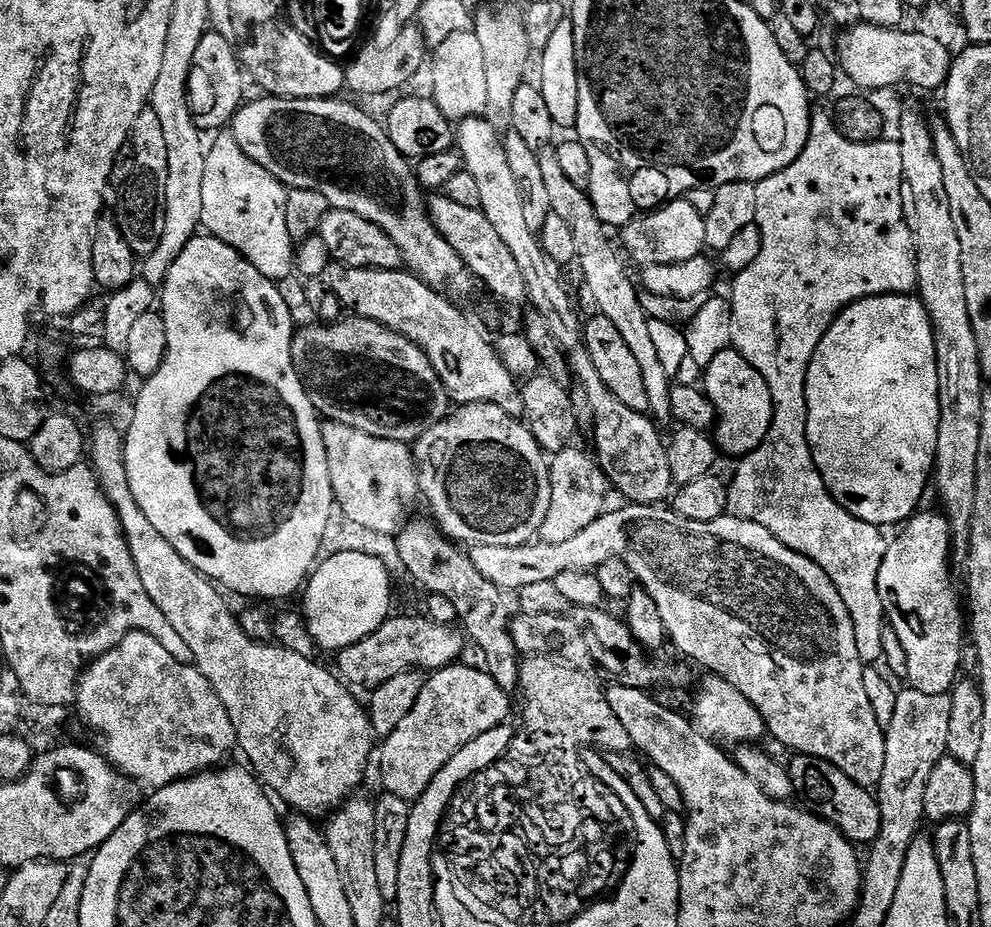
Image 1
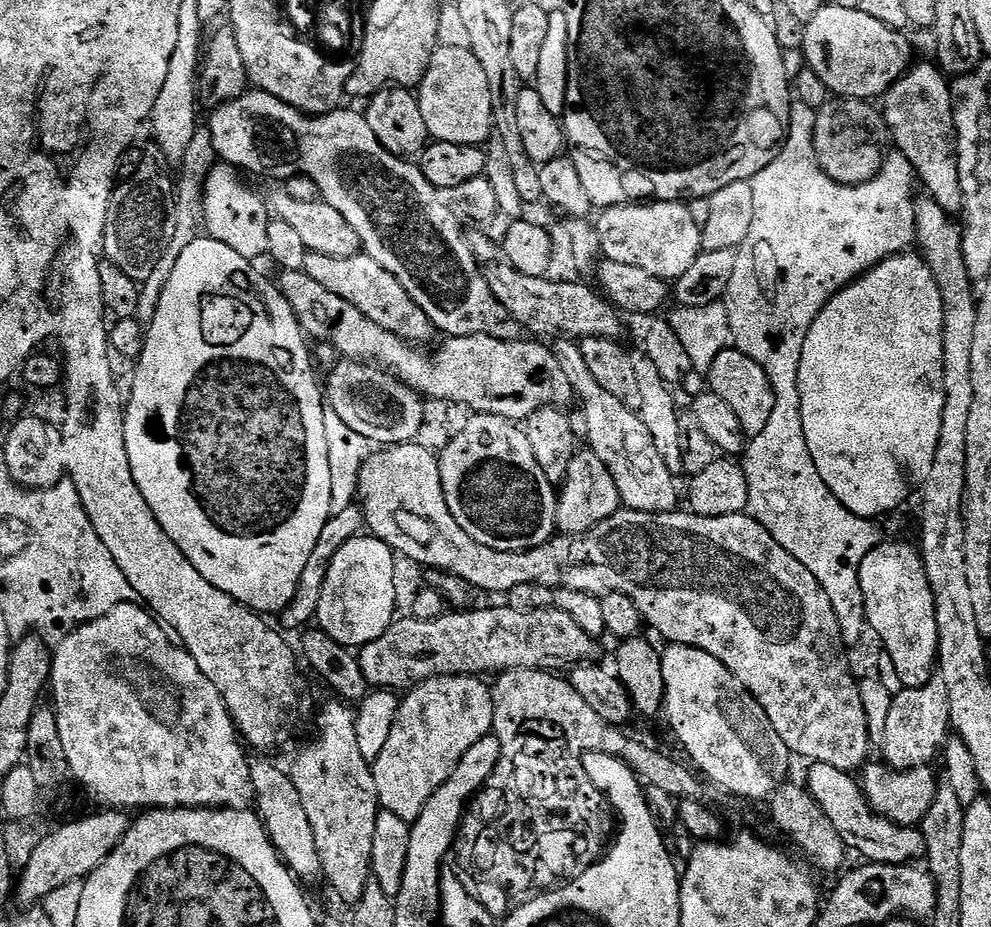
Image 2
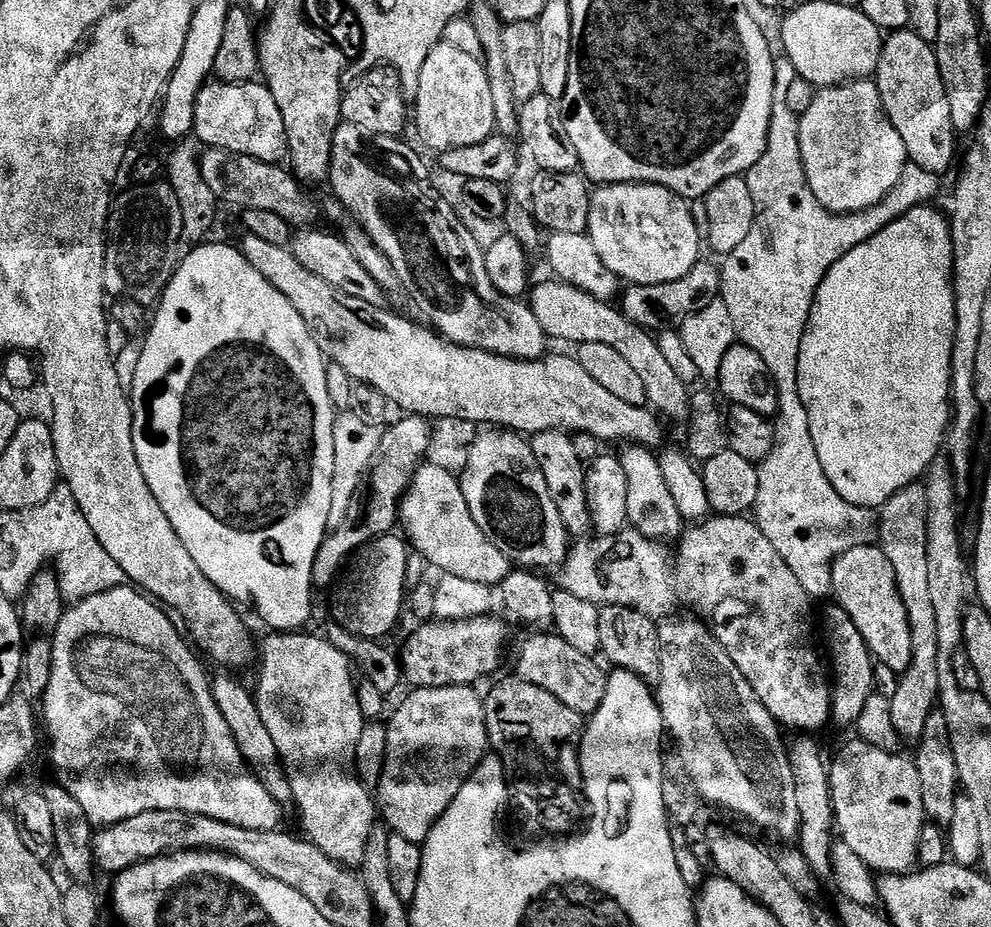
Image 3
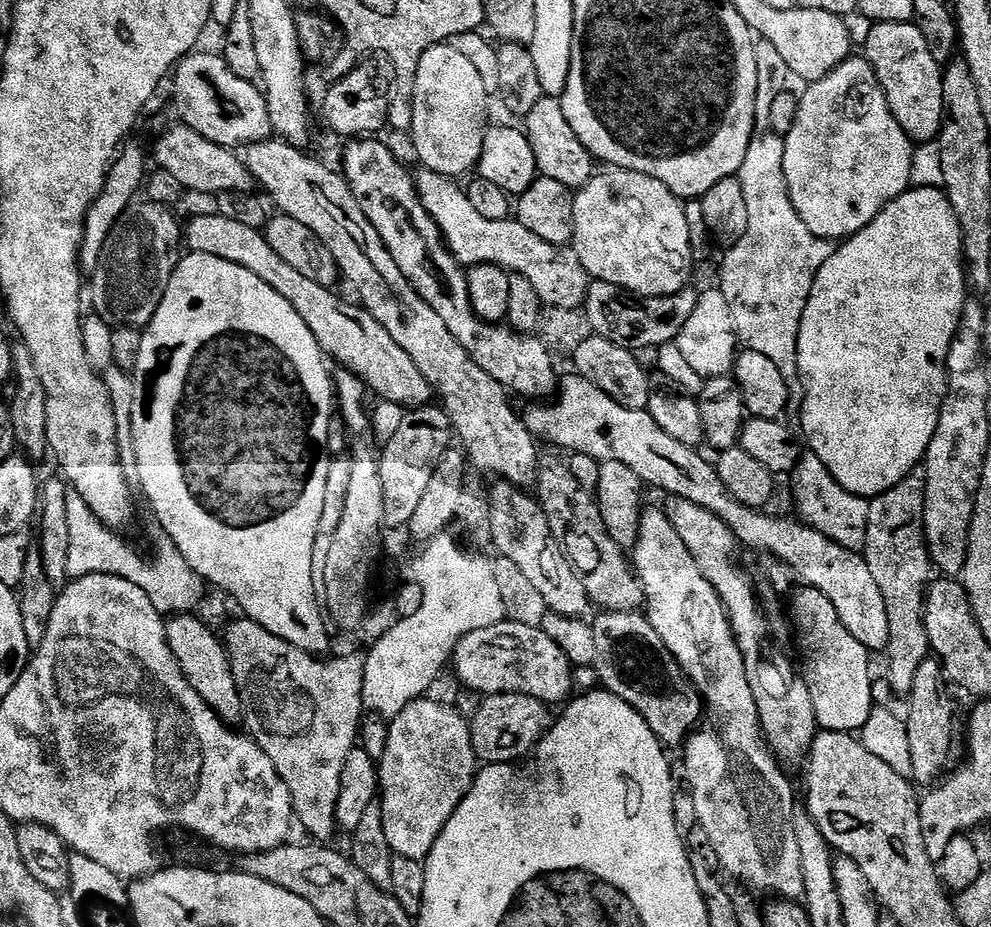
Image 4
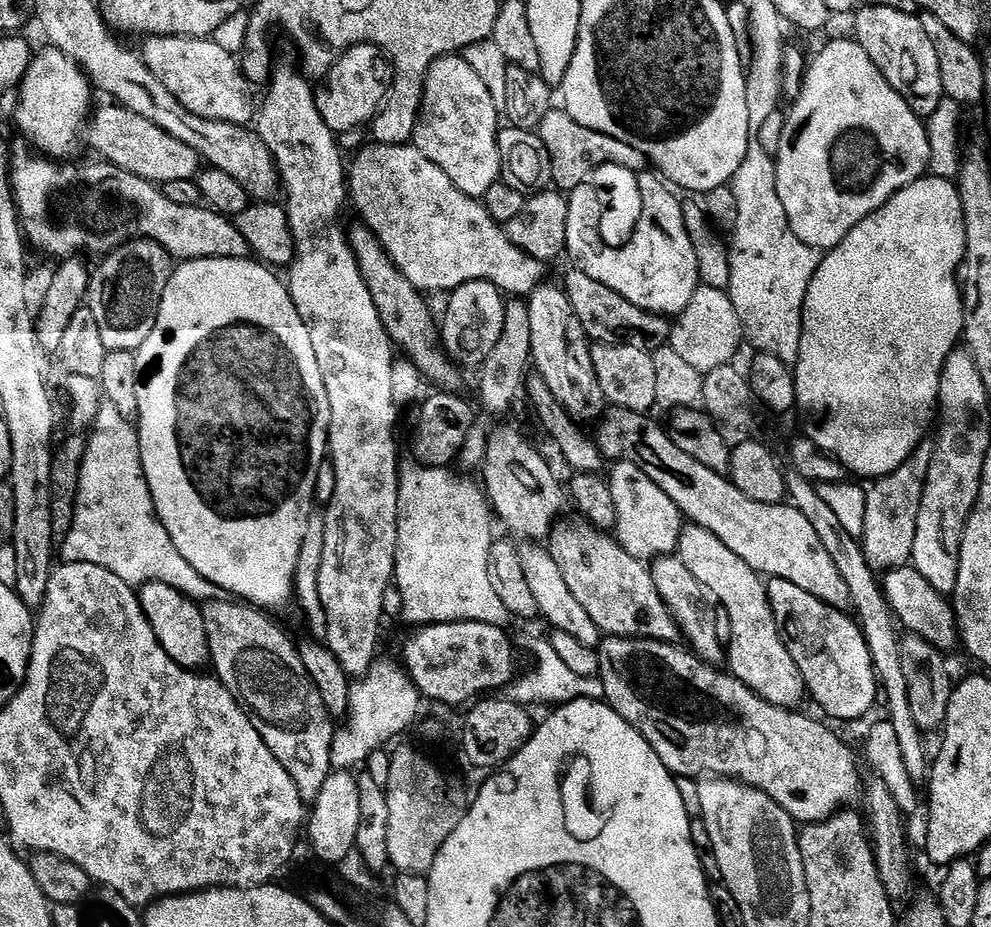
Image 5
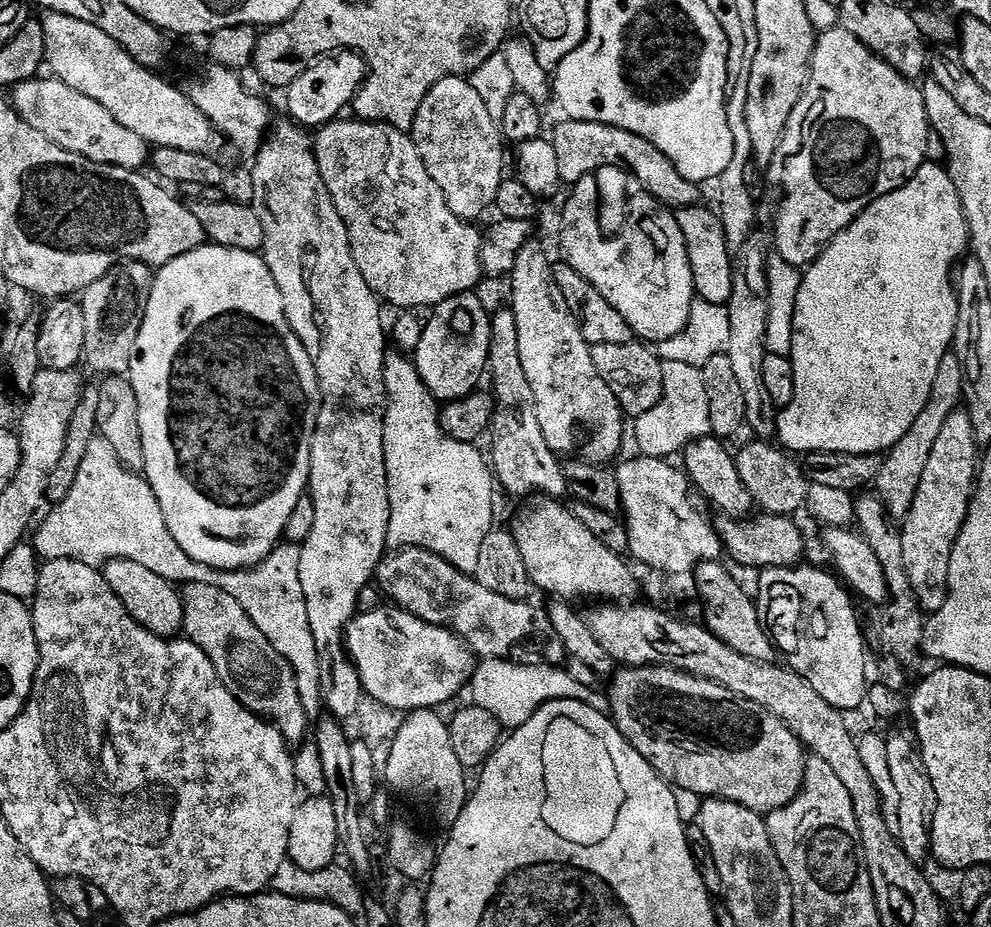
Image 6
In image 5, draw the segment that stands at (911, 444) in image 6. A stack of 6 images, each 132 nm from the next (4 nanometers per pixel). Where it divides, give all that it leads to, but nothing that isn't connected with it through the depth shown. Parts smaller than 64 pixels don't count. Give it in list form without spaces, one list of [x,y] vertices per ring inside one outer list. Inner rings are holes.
[[[931,439],[921,440],[907,461],[888,476],[879,477],[873,488],[867,489],[866,518],[862,547],[868,565],[877,573],[889,572],[891,568],[905,567],[912,559],[914,530],[918,522],[920,495],[930,470],[934,444]]]

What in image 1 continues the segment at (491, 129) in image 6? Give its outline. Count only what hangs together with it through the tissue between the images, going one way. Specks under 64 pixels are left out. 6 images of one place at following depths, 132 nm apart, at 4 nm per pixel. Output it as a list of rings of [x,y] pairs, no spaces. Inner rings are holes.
[[[475,31],[462,32],[460,34],[450,34],[450,38],[446,38],[446,42],[435,45],[434,51],[430,56],[430,66],[432,62],[432,92],[430,91],[431,99],[436,101],[438,110],[442,110],[442,114],[446,114],[446,118],[453,122],[459,122],[468,116],[483,116],[486,110],[486,61],[482,59],[482,45],[478,43]]]

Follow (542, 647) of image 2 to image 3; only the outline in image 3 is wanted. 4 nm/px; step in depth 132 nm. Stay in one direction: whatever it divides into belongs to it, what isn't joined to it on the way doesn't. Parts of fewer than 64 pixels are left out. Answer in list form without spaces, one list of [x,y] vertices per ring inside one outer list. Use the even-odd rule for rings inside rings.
[[[495,615],[475,616],[469,620],[442,620],[424,622],[420,629],[404,644],[402,652],[402,676],[412,683],[413,689],[441,688],[455,684],[479,685],[483,676],[496,672],[500,668],[500,659],[504,656],[504,643],[508,640],[509,625]]]

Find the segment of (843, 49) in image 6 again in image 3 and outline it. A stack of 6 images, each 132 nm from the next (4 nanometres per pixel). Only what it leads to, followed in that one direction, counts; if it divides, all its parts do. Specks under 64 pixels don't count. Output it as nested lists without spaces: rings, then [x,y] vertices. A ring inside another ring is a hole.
[[[875,79],[850,80],[846,84],[835,84],[832,88],[819,89],[815,94],[817,96],[809,102],[808,109],[802,112],[800,116],[800,162],[804,167],[804,181],[808,184],[808,188],[812,191],[816,201],[819,202],[827,212],[837,214],[867,212],[870,206],[882,202],[882,198],[886,198],[886,194],[890,194],[890,190],[894,190],[898,178],[902,178],[902,170],[910,162],[906,154],[906,146],[902,142],[898,130],[894,130],[894,126],[882,106],[882,98],[878,94],[878,86],[876,85]]]

